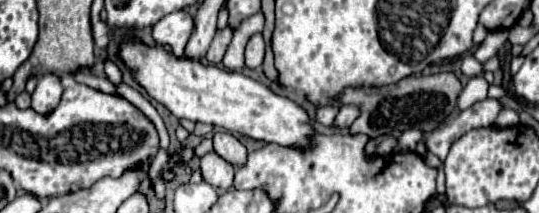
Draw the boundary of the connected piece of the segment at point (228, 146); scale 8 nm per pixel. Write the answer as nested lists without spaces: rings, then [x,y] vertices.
[[[216,133],[212,141],[214,141],[214,151],[234,167],[246,163],[246,147],[232,133]]]

